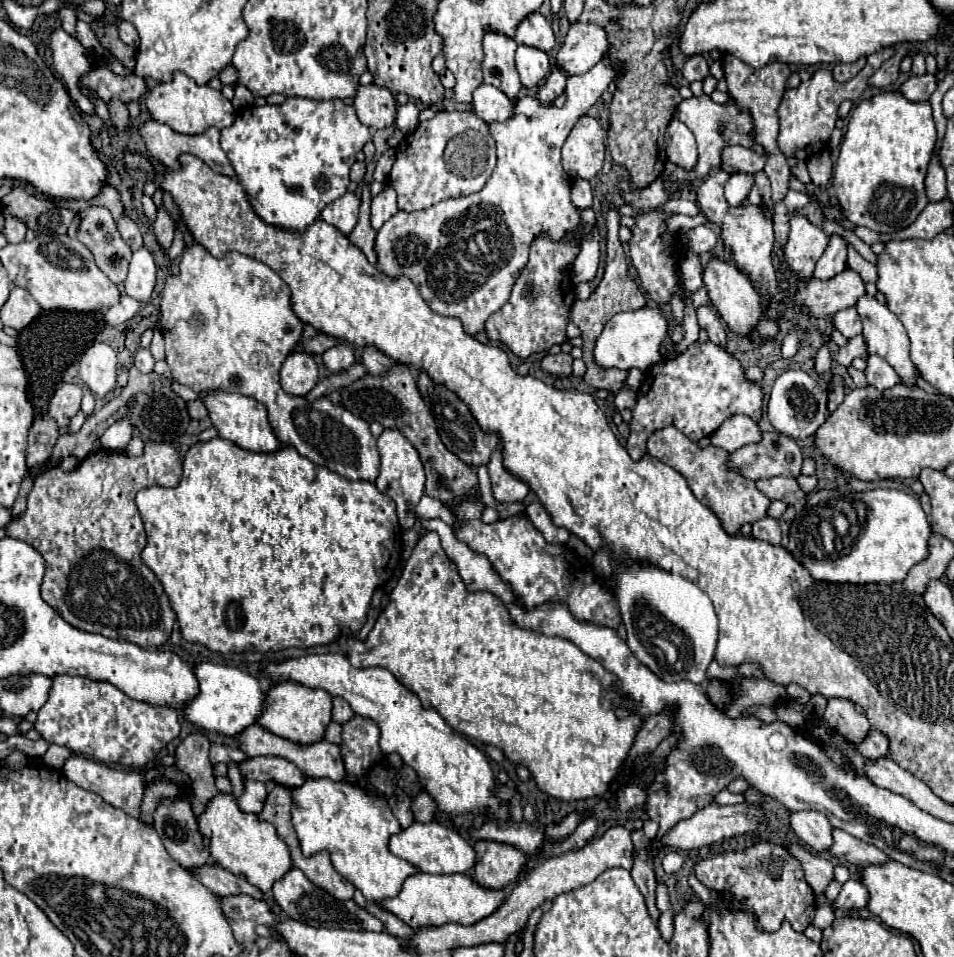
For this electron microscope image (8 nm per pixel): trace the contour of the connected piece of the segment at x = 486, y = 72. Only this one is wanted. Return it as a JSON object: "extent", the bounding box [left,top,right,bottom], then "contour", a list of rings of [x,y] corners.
{"extent":[483,28,521,100],"contour":[[[485,28],[485,36],[483,36],[483,82],[485,84],[493,84],[495,88],[499,88],[501,92],[505,92],[509,98],[515,100],[517,92],[521,90],[521,82],[519,82],[519,74],[515,68],[515,40],[493,32],[491,28]]]}

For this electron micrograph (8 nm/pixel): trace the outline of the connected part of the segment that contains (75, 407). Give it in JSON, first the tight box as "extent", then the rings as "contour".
{"extent":[47,384,83,428],"contour":[[[63,384],[51,398],[49,402],[49,410],[47,416],[51,416],[59,428],[67,426],[71,422],[71,418],[79,412],[81,406],[81,398],[83,398],[83,390],[77,384]]]}

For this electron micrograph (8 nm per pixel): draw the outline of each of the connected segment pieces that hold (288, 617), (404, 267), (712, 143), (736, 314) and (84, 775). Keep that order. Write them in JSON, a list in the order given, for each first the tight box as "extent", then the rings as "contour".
[{"extent":[135,438,403,652],"contour":[[[211,438],[207,442],[193,444],[183,456],[183,474],[175,488],[143,488],[135,496],[135,504],[145,524],[147,546],[141,552],[141,560],[159,578],[165,594],[169,596],[171,608],[177,614],[181,636],[187,642],[199,642],[213,652],[277,652],[285,648],[311,648],[319,644],[329,644],[337,638],[341,630],[357,634],[365,624],[367,610],[375,588],[379,588],[387,578],[393,576],[395,562],[401,558],[403,534],[395,514],[395,502],[379,492],[373,482],[367,480],[347,480],[325,466],[313,464],[309,458],[301,456],[293,446],[283,446],[277,452],[249,452],[231,440]]]},{"extent":[375,56,615,334],"contour":[[[605,56],[587,74],[569,76],[565,86],[567,102],[563,108],[545,108],[533,96],[525,96],[517,100],[513,118],[507,122],[489,124],[489,130],[497,142],[497,166],[485,188],[469,196],[441,200],[419,212],[399,210],[381,226],[375,236],[377,268],[391,278],[401,274],[409,276],[413,284],[419,284],[419,292],[431,310],[441,316],[459,318],[467,334],[481,332],[485,328],[485,320],[509,300],[517,274],[527,264],[527,252],[533,236],[549,232],[553,240],[561,240],[565,232],[571,232],[579,224],[579,212],[571,204],[571,178],[561,166],[561,146],[579,116],[587,114],[603,90],[607,90],[607,86],[613,82],[615,70],[611,66],[613,60]]]},{"extent":[661,94,767,194],"contour":[[[707,94],[699,96],[699,98],[689,98],[689,100],[683,100],[677,110],[675,110],[675,118],[681,120],[683,124],[689,126],[689,130],[693,130],[695,138],[697,138],[697,146],[699,146],[699,160],[697,164],[687,170],[687,168],[681,168],[673,162],[667,162],[665,164],[665,170],[661,174],[661,180],[663,180],[663,186],[665,190],[669,190],[671,194],[679,192],[683,184],[691,184],[695,180],[701,180],[709,174],[711,168],[721,168],[721,152],[723,148],[731,146],[731,144],[739,144],[739,146],[745,146],[745,148],[753,148],[753,152],[761,152],[767,156],[765,148],[761,148],[761,144],[755,142],[753,138],[753,120],[751,120],[751,114],[741,110],[735,100],[731,98],[727,104],[717,104],[713,102]]]},{"extent":[703,258,779,336],"contour":[[[711,258],[703,268],[703,286],[709,292],[711,304],[717,308],[719,316],[733,332],[739,332],[739,334],[757,332],[759,336],[775,336],[779,332],[779,326],[775,324],[775,320],[763,312],[761,296],[755,292],[749,278],[735,266],[727,264],[721,258]]]},{"extent":[63,754,145,818],"contour":[[[73,754],[65,766],[63,766],[63,774],[67,780],[71,780],[73,784],[77,784],[79,788],[83,790],[89,790],[89,792],[95,792],[99,794],[105,802],[109,802],[111,806],[115,808],[121,808],[125,810],[129,816],[133,818],[139,818],[141,814],[141,800],[143,800],[143,790],[145,790],[145,782],[143,782],[143,774],[139,772],[129,772],[129,770],[113,770],[105,764],[99,764],[99,762],[93,762],[85,756],[77,756]]]}]

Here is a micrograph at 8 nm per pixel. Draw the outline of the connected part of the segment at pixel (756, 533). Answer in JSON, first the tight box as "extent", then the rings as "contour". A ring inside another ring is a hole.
{"extent":[753,518,781,546],"contour":[[[763,518],[753,522],[753,538],[765,540],[773,546],[781,546],[781,530],[779,530],[779,522],[775,518]]]}

